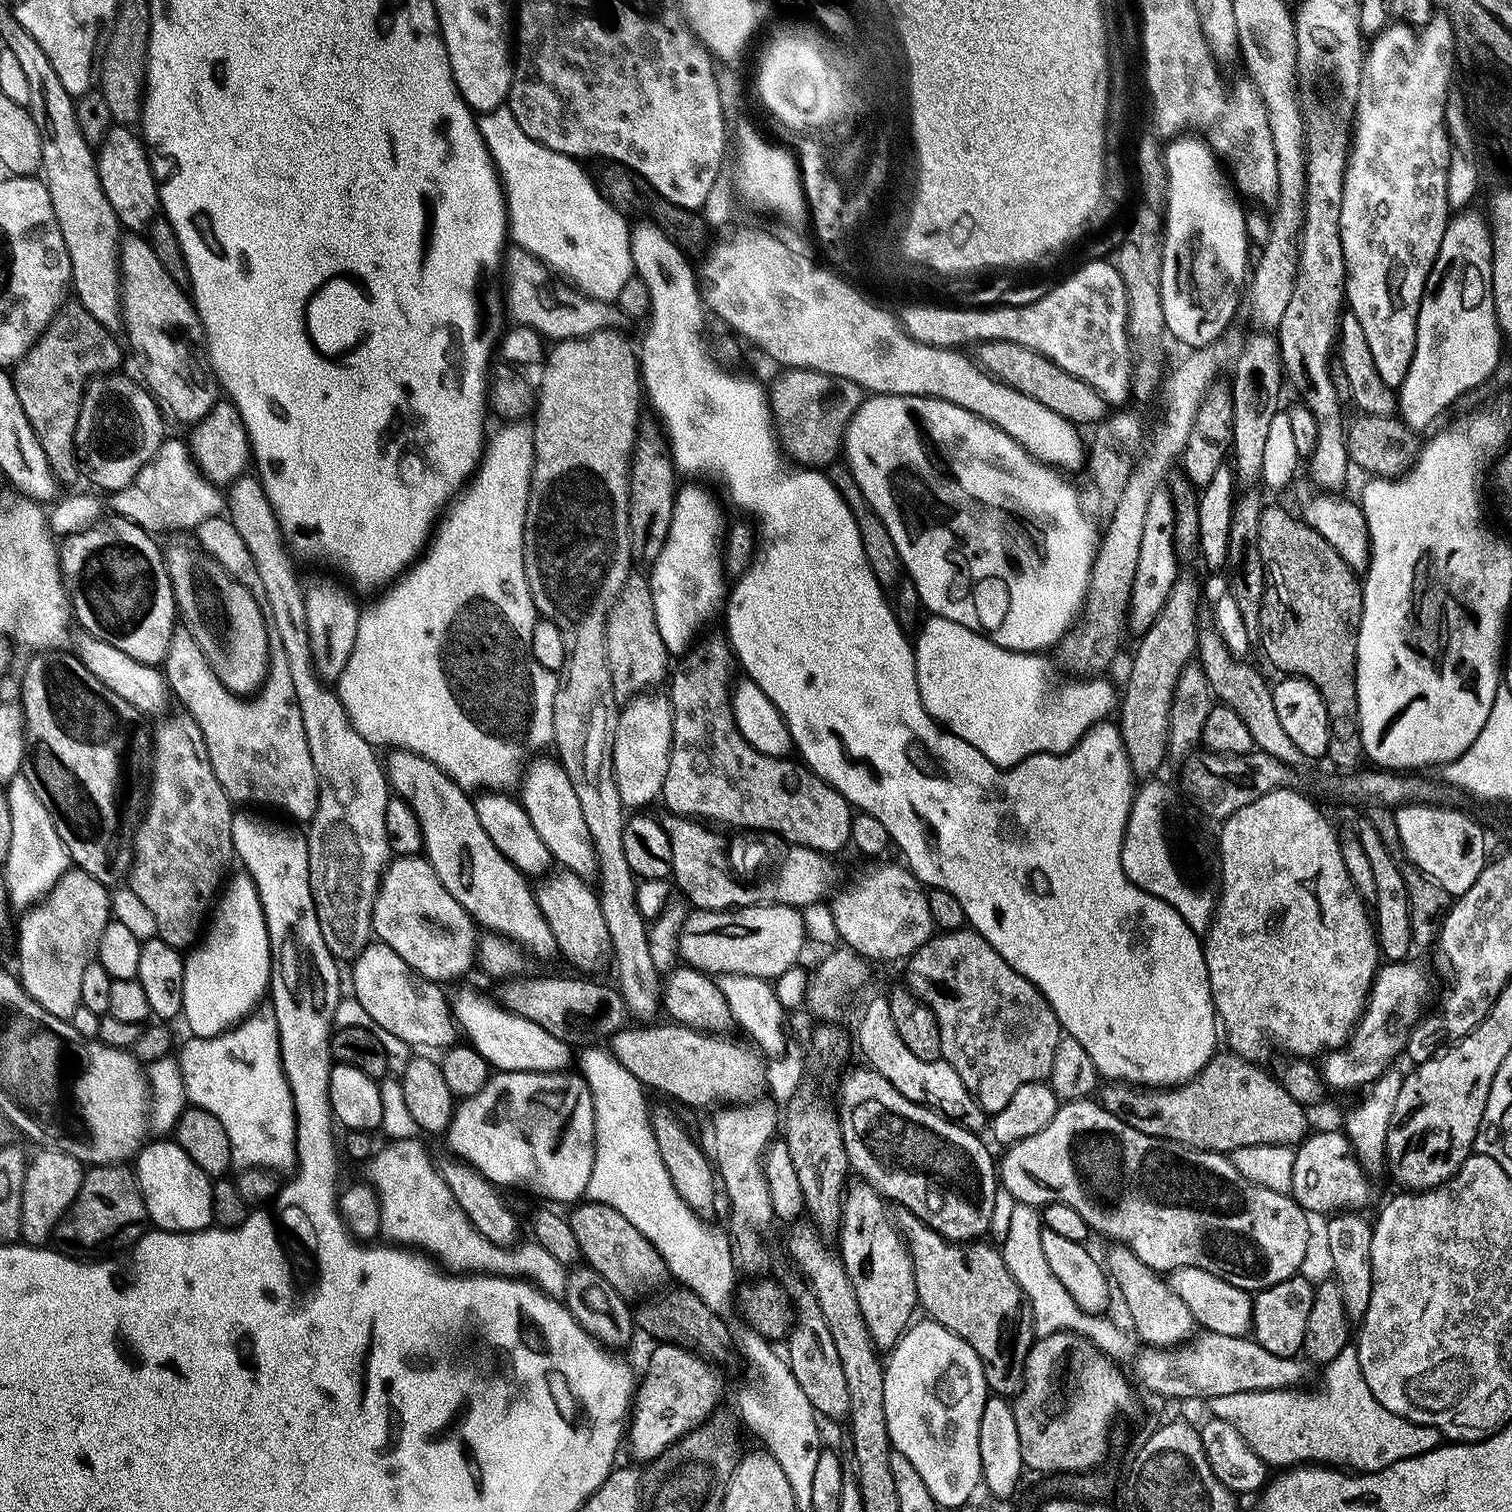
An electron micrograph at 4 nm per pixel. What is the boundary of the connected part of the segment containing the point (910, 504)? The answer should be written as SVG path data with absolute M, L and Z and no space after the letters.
M872 394L865 399L859 410L854 413L848 423L848 429L844 431L844 442L842 445L842 456L846 461L846 467L852 473L852 477L858 482L858 488L862 490L862 494L866 494L866 502L870 502L870 506L874 510L874 514L878 514L878 518L882 518L882 522L886 526L886 530L890 530L890 538L894 538L894 546L898 546L898 554L900 555L900 563L906 576L912 579L912 584L916 587L916 592L920 595L920 600L929 609L931 615L941 616L942 618L950 618L954 622L958 622L962 626L966 626L970 630L980 633L982 636L994 641L999 648L1009 648L1011 652L1026 652L1029 654L1039 653L1040 648L1051 649L1059 644L1060 639L1065 636L1068 629L1076 623L1083 607L1084 600L1088 596L1088 583L1092 581L1092 567L1096 561L1096 553L1098 551L1098 528L1088 521L1089 513L1084 511L1079 504L1078 488L1075 484L1067 484L1063 480L1061 473L1055 467L1043 464L1040 460L1035 460L1025 448L1020 445L1002 430L998 430L998 426L994 426L989 420L983 420L982 417L976 416L970 410L966 410L962 406L954 406L945 400L939 400L933 396L885 396L883 394Z

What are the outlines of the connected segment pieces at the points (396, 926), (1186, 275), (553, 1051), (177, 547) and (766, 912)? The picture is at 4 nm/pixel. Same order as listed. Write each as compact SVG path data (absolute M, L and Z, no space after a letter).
M400 854L384 869L380 892L374 898L372 931L379 943L390 946L428 980L445 982L474 964L478 928L472 915L442 886L432 865L420 854Z
M1181 134L1171 141L1172 144L1163 149L1164 154L1164 174L1166 177L1166 211L1164 213L1164 253L1162 254L1162 314L1164 315L1165 329L1176 340L1181 340L1184 344L1189 344L1189 349L1207 348L1215 345L1215 340L1228 328L1228 323L1236 316L1236 307L1240 304L1240 287L1245 287L1246 273L1249 271L1247 260L1247 248L1250 243L1247 236L1246 222L1244 221L1245 209L1240 209L1240 204L1236 201L1237 193L1224 185L1224 176L1220 173L1218 157L1208 145L1207 139L1201 138L1196 134Z
M460 988L456 993L451 993L450 1007L452 1015L458 1025L459 1031L466 1035L467 1043L486 1058L493 1069L501 1072L563 1072L569 1067L572 1060L573 1049L569 1045L563 1044L554 1034L546 1034L542 1026L530 1022L513 1012L505 1012L495 999L483 996L480 992L475 992L472 988Z
M173 535L169 539L173 540L162 548L179 619L202 650L222 686L241 698L247 697L270 676L270 624L265 609L258 597L246 590L246 586L234 579L211 554L184 536L187 535Z
M751 904L723 912L692 910L679 936L679 959L709 974L753 976L772 982L798 964L804 948L804 914L791 904Z

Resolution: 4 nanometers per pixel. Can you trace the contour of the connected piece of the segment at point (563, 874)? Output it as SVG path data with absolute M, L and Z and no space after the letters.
M567 870L556 871L549 871L543 877L545 880L535 885L538 906L546 918L546 924L550 926L550 932L554 934L559 953L576 964L596 964L604 955L609 955L612 942L606 930L606 918L602 914L599 895L594 888L592 892L585 877Z

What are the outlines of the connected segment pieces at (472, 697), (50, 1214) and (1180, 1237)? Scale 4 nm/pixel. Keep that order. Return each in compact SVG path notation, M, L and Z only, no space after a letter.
M508 422L500 427L504 428L487 437L484 455L480 458L480 467L476 469L467 487L449 503L442 519L435 525L434 535L423 555L395 583L385 587L379 593L381 596L369 608L365 607L361 611L354 650L339 680L334 684L334 691L340 697L352 728L358 730L358 734L362 734L366 742L373 746L392 744L388 746L425 756L426 759L433 760L459 788L465 790L515 789L522 780L522 769L526 764L524 755L527 754L528 748L540 748L543 744L551 745L554 741L554 694L558 687L558 676L530 655L532 631L538 613L534 606L534 598L530 594L530 586L524 577L524 523L534 466L532 430L524 422Z
M44 1148L27 1161L22 1182L22 1222L20 1235L33 1246L44 1246L53 1239L57 1222L74 1202L84 1181L85 1165L78 1158L56 1148Z
M1095 1099L1070 1100L1061 1103L1060 1109L1056 1111L1046 1130L1038 1130L1038 1134L1030 1134L1030 1138L1022 1138L1018 1142L1007 1145L1003 1152L1004 1157L999 1157L998 1160L998 1180L1003 1191L1005 1188L1013 1196L1011 1198L1013 1201L1033 1206L1046 1204L1074 1206L1074 1210L1082 1214L1082 1218L1088 1223L1093 1233L1101 1232L1102 1235L1109 1236L1109 1241L1126 1245L1130 1250L1134 1250L1134 1254L1138 1254L1138 1258L1142 1258L1142 1262L1146 1262L1146 1266L1150 1266L1158 1273L1167 1274L1174 1268L1201 1268L1210 1270L1210 1274L1230 1282L1230 1286L1238 1286L1246 1293L1255 1294L1297 1275L1303 1269L1300 1267L1308 1256L1310 1216L1289 1193L1275 1192L1269 1188L1251 1184L1246 1178L1242 1178L1242 1174L1238 1174L1231 1159L1223 1152L1203 1152L1173 1140L1164 1140L1161 1136L1142 1134L1142 1130L1130 1126L1113 1112L1107 1112Z

